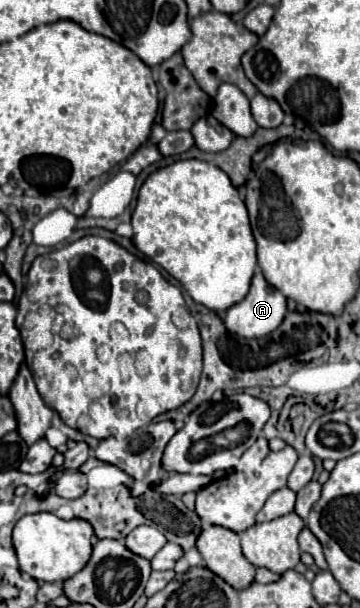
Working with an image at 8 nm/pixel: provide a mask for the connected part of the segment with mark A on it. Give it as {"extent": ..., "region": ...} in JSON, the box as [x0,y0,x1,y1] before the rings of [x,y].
{"extent":[225,270,285,338],"region":[[[257,270],[249,294],[227,310],[225,326],[229,332],[245,338],[261,338],[273,332],[285,318],[285,296],[265,282]]]}

